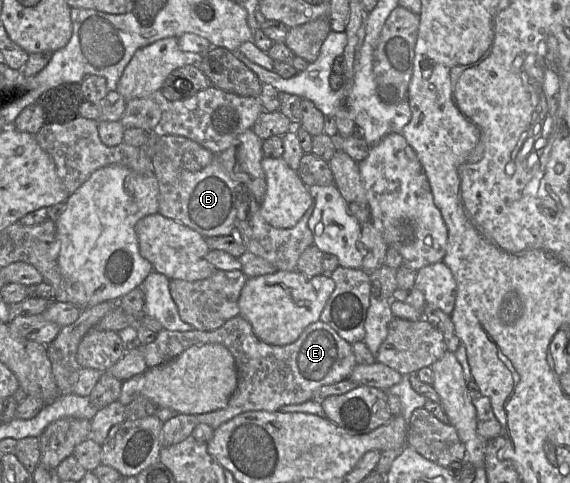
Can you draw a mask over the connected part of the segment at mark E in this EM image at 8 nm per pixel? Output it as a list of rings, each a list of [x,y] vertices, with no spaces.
[[[237,315],[220,328],[211,331],[194,329],[181,332],[163,328],[153,342],[140,345],[139,349],[149,369],[176,358],[191,346],[204,344],[224,345],[233,355],[237,366],[235,392],[223,409],[205,414],[177,414],[167,420],[160,433],[161,448],[182,442],[200,423],[207,424],[214,430],[247,411],[273,412],[285,405],[309,401],[322,386],[349,379],[357,365],[352,345],[321,320],[308,325],[296,341],[282,346],[261,341],[255,335],[251,324],[241,315]]]

